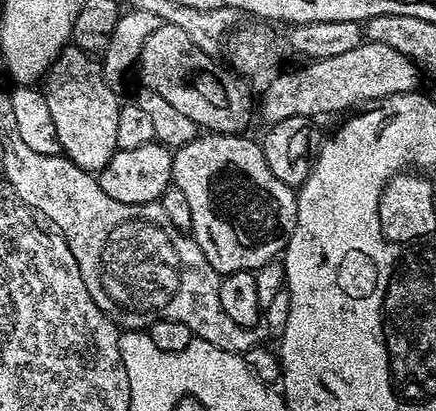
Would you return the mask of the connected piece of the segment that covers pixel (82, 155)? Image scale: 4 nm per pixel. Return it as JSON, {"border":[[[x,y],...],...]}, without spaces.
{"border":[[[66,49],[52,63],[43,80],[43,90],[47,109],[51,109],[51,121],[55,121],[55,133],[61,143],[61,149],[66,160],[79,165],[90,173],[100,173],[118,151],[116,133],[118,130],[119,113],[122,104],[117,101],[117,95],[112,86],[105,81],[105,72],[99,66],[96,58],[83,51]]]}

